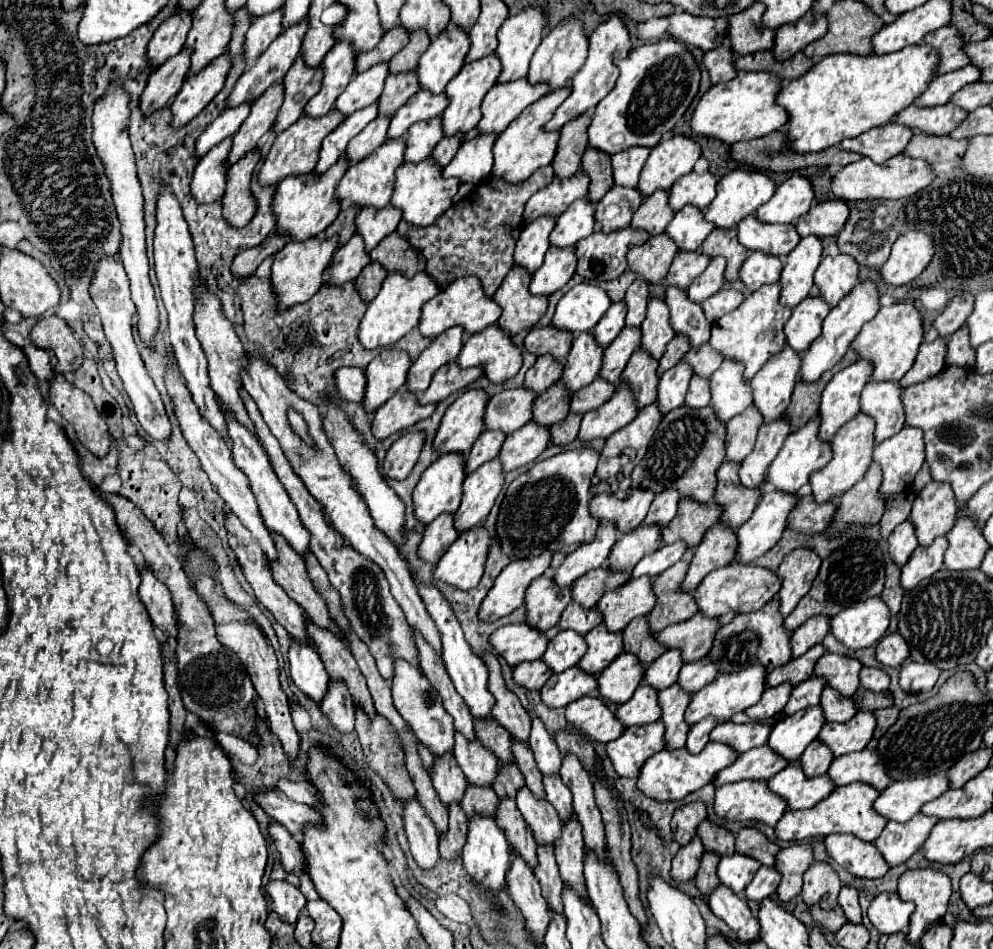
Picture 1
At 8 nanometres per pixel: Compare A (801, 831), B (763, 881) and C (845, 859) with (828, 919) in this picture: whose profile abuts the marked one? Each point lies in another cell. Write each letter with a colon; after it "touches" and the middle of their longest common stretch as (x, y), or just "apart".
A: apart
B: apart
C: apart

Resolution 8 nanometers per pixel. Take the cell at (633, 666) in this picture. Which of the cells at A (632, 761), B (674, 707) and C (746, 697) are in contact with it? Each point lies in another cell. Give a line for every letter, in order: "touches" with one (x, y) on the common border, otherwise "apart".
A: apart
B: apart
C: apart

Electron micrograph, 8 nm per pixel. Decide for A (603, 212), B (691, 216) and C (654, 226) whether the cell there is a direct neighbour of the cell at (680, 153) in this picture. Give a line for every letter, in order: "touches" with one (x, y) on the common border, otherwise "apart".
A: touches (639, 191)
B: apart
C: touches (655, 191)

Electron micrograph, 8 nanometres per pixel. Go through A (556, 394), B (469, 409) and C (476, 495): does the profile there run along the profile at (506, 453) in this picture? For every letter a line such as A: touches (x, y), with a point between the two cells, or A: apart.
A: touches (539, 423)
B: apart
C: touches (501, 464)

